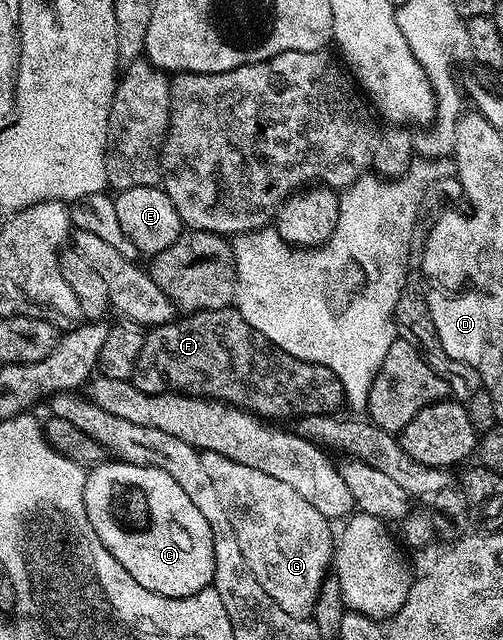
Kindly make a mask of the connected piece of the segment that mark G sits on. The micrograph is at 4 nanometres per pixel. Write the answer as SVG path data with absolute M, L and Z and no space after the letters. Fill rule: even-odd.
M200 452L200 460L210 481L218 493L218 501L222 501L222 509L234 529L234 537L238 537L238 549L242 557L246 557L246 565L260 579L262 589L290 617L311 616L316 598L320 595L320 586L324 583L334 559L334 527L306 497L301 497L290 485L278 481L278 477L270 477L270 473L262 473L258 469L250 469L250 465L242 465L238 461L230 461L222 457L222 453Z

